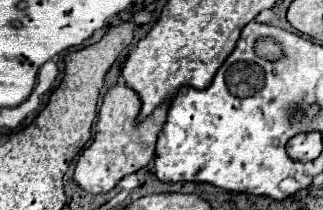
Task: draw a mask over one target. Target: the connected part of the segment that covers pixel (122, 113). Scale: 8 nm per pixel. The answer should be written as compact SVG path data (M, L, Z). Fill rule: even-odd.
M125 84L111 86L99 108L95 138L93 138L91 146L87 146L77 160L75 174L73 174L75 182L89 194L103 194L103 192L109 192L111 188L115 188L115 184L123 176L133 174L133 172L141 170L143 166L147 166L151 162L151 158L155 156L155 144L157 144L157 136L163 128L167 108L169 108L169 100L161 102L161 106L157 106L157 110L151 116L137 122L137 116L141 110L141 100L139 100L137 92Z

